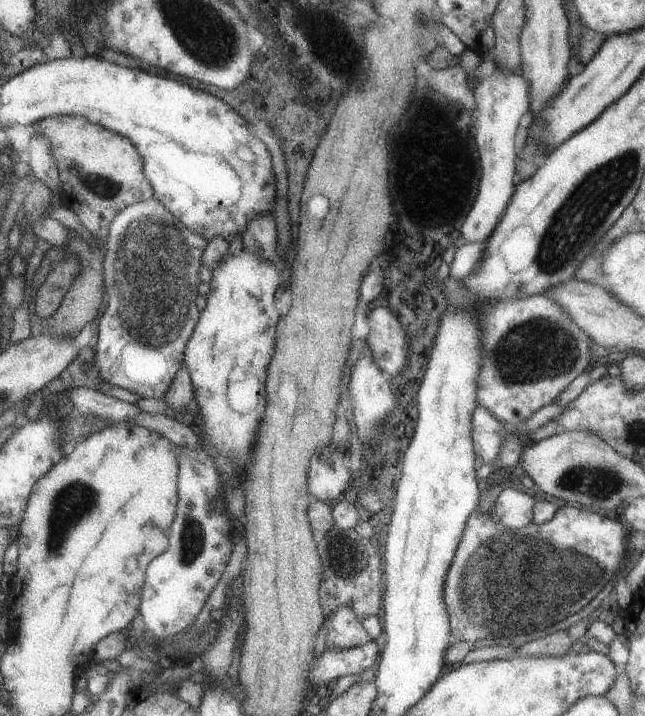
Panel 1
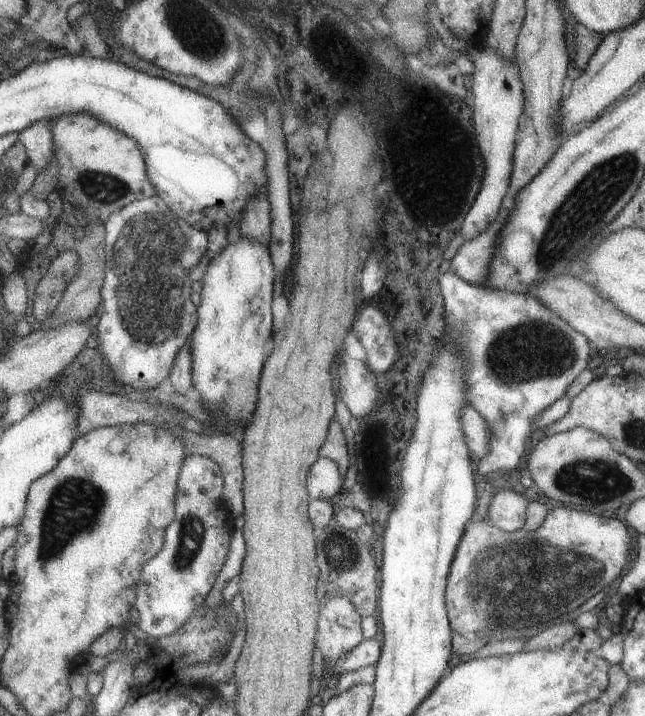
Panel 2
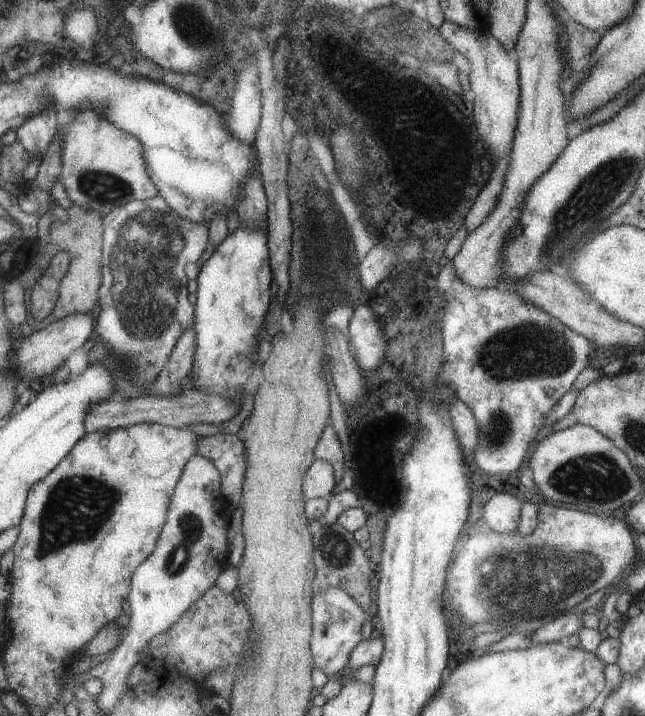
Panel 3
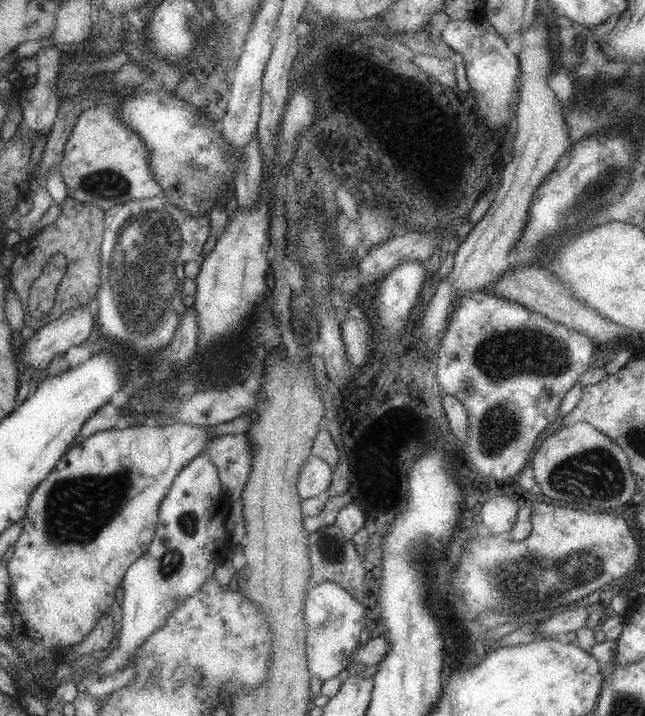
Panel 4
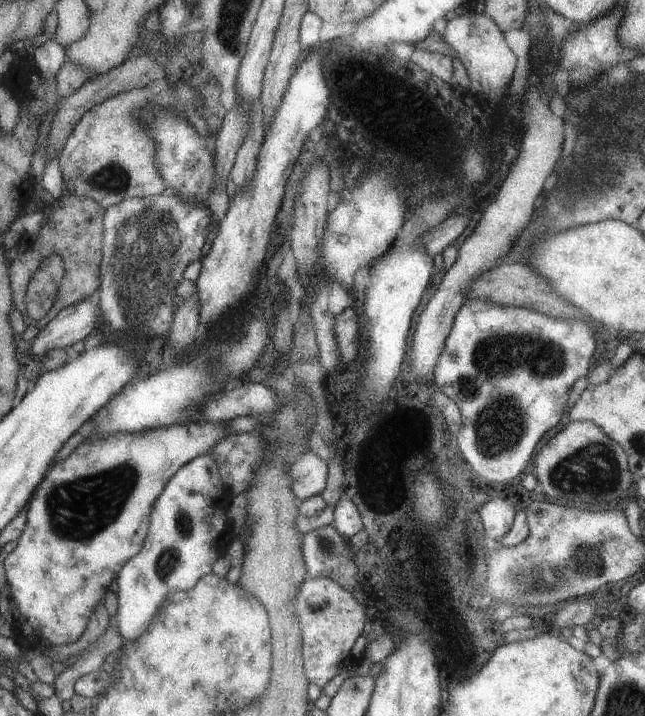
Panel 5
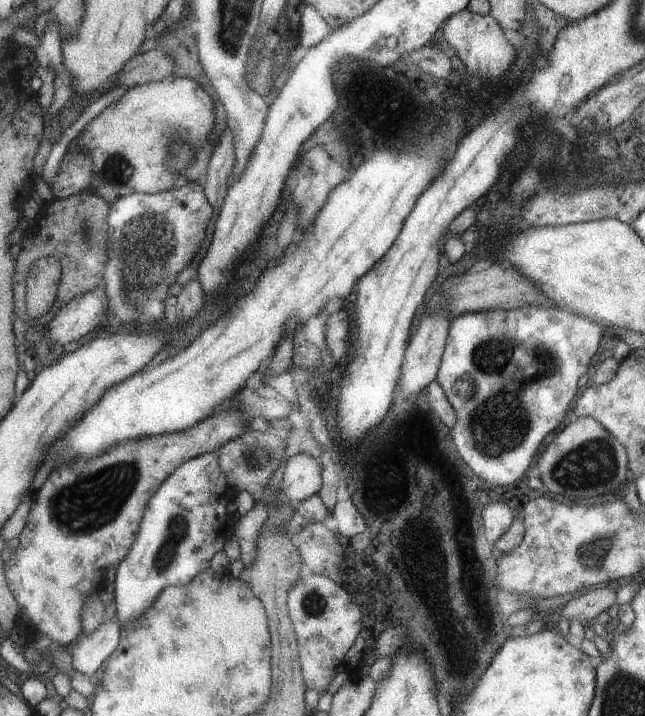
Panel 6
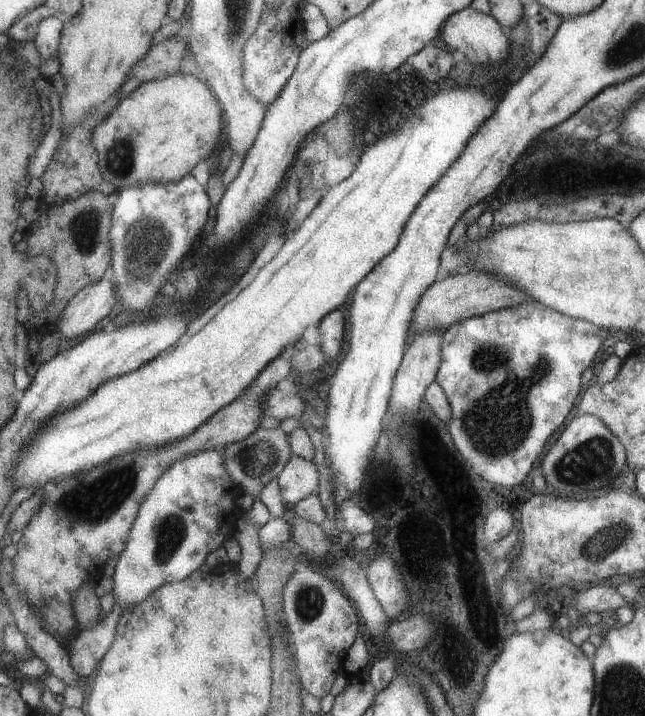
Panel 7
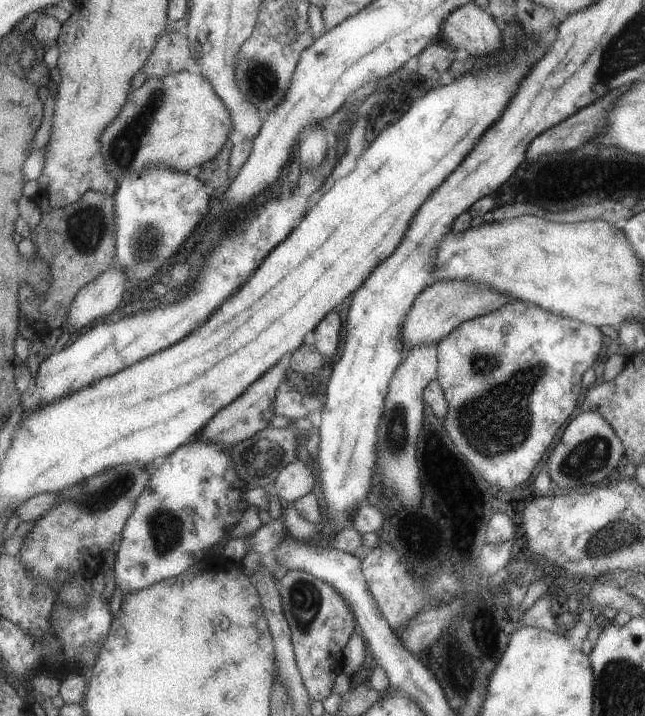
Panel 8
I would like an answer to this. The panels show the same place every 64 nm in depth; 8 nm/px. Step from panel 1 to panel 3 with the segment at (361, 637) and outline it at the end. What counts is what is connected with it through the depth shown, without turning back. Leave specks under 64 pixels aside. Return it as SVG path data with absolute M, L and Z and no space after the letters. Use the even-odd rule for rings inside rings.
M329 586L321 592L314 592L311 596L312 629L309 638L312 667L321 670L328 678L342 676L351 650L362 640L359 631L362 622L365 622L365 612L343 590Z

